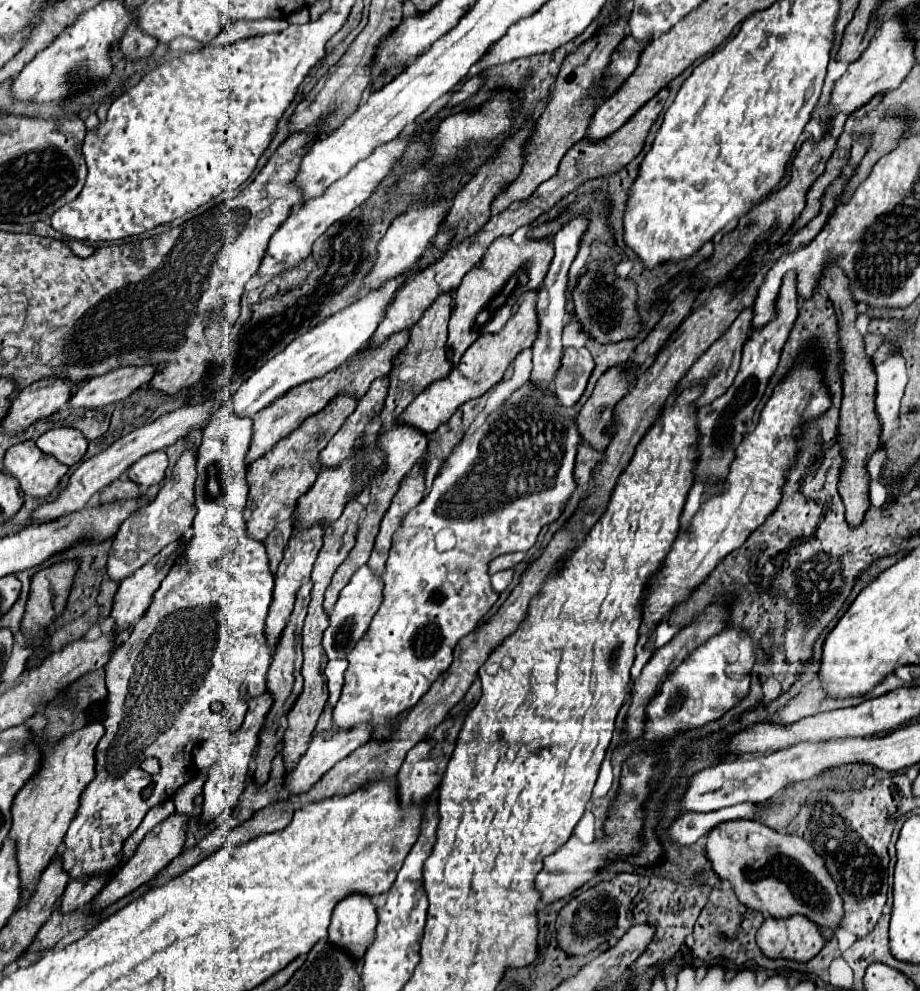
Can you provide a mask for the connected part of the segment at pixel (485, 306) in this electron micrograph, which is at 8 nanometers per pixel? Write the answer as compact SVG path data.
M508 236L498 238L488 246L480 264L474 266L462 280L456 290L456 308L450 316L448 326L448 342L446 348L450 352L452 366L460 364L466 348L476 342L486 332L502 330L506 320L510 318L510 310L514 302L528 290L534 290L542 284L548 266L554 256L554 246L550 240L528 240L522 246L516 246Z

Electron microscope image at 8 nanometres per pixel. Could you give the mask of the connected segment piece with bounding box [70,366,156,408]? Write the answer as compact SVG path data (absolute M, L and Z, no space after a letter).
M126 366L112 370L110 374L90 378L90 382L84 382L80 390L70 396L70 404L74 408L102 408L106 404L120 402L136 388L148 384L154 372L156 370L152 366Z

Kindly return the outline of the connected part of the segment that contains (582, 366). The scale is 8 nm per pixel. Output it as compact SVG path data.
M566 348L556 378L556 396L564 406L574 406L582 396L594 360L586 348Z

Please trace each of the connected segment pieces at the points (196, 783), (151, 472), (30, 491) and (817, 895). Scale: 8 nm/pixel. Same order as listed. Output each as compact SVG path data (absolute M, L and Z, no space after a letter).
M198 774L186 786L182 786L178 790L178 794L174 794L172 802L178 812L192 817L194 812L194 798L202 792L202 784L204 784L204 776Z
M158 450L154 454L146 454L146 458L140 458L138 462L134 462L134 466L130 466L130 470L128 470L128 478L140 486L160 484L166 476L166 468L168 468L168 456L166 456L166 452Z
M34 440L12 446L4 456L4 468L18 478L26 498L48 498L68 472L54 456L42 454Z
M728 820L714 826L704 838L706 858L714 864L720 878L730 880L738 900L752 910L768 912L774 918L804 914L818 922L824 938L828 928L834 932L842 920L842 900L836 892L822 856L800 836L780 834L758 820Z

